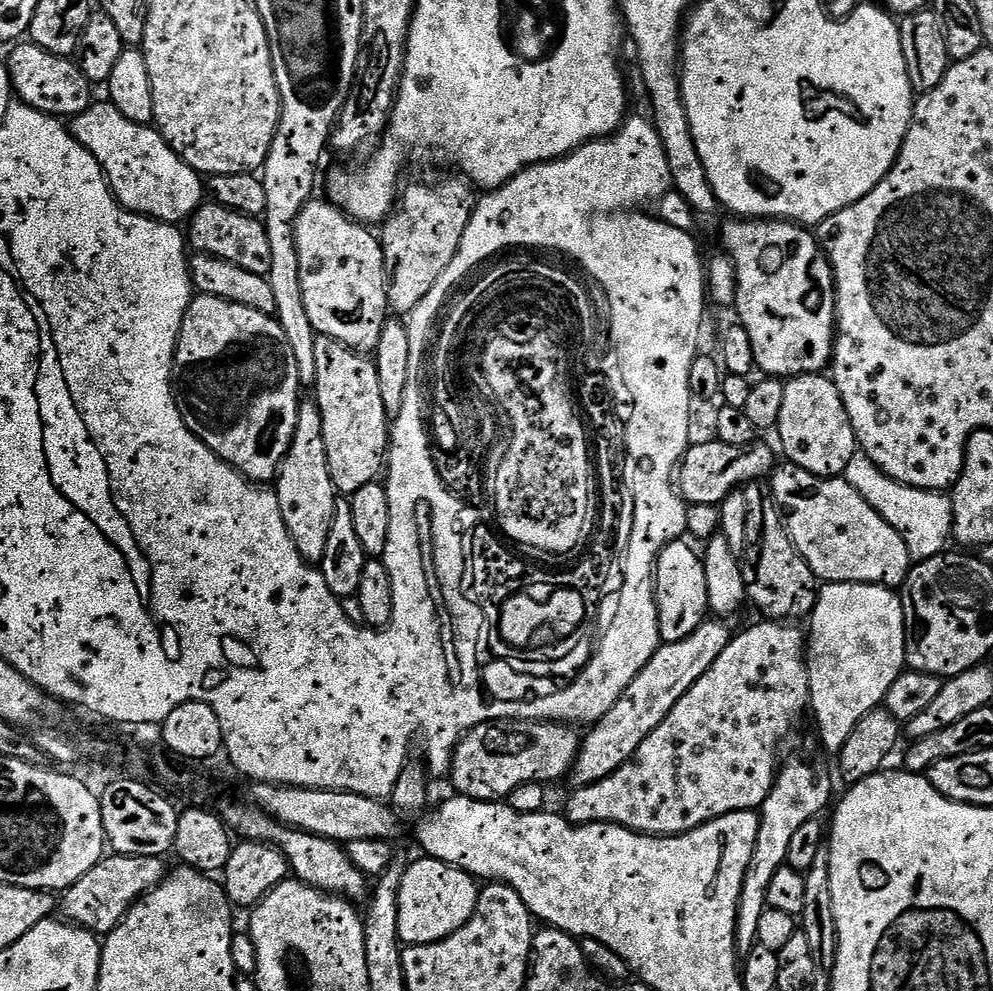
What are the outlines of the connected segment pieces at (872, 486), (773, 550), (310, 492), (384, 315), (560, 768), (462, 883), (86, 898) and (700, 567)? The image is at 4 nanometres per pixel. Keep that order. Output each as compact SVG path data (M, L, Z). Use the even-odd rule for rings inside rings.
M857 451L846 466L843 479L848 481L872 509L894 530L902 534L913 561L929 560L949 547L952 534L952 501L943 491L930 488L915 488L890 478L865 452Z
M753 482L745 484L742 491L748 499L749 505L760 507L764 521L760 524L760 533L756 536L756 545L751 545L750 552L756 557L752 565L747 565L748 600L758 611L761 617L772 622L800 622L803 618L811 617L818 595L818 581L806 558L794 546L783 515L776 504L772 493L771 483Z
M301 399L298 410L298 426L294 442L286 454L284 463L274 481L274 491L286 530L298 546L298 554L309 564L319 565L326 554L326 542L330 539L330 526L334 522L338 493L330 478L330 466L326 458L326 438L322 438L322 414L315 399Z
M313 198L302 210L296 224L296 245L300 253L300 277L302 278L302 302L306 302L306 314L317 334L329 336L365 354L375 353L382 338L384 323L390 319L388 307L388 282L384 274L384 245L377 233L346 215L341 208L327 199Z
M493 720L465 732L452 755L450 781L457 793L475 800L503 801L531 780L549 782L569 775L580 752L581 733L564 722L551 720Z
M419 859L405 867L402 890L398 890L398 934L404 946L445 940L477 915L482 900L477 877L441 860Z
M105 855L91 870L86 870L74 886L63 889L58 908L63 919L103 938L120 925L136 901L151 892L166 878L165 861L158 856ZM64 896L64 897L63 897ZM64 911L64 912L63 912Z
M687 539L672 540L662 551L656 560L656 604L659 606L660 638L663 643L682 642L698 626L704 623L709 615L708 594L706 592L706 574L704 573L704 561L701 553L691 548L693 545Z

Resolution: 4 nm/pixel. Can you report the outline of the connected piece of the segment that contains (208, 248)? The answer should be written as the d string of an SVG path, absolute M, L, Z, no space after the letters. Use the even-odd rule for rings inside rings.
M205 202L192 215L186 228L186 236L191 247L193 249L196 247L197 253L234 262L234 266L242 266L242 270L250 270L259 276L268 277L270 274L270 238L266 238L264 225L255 216L247 216L245 212L235 212L225 204Z

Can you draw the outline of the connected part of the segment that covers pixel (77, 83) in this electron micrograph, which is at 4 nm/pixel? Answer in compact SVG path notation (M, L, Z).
M31 42L17 43L12 50L6 57L6 63L12 79L12 91L21 103L57 118L71 118L82 114L82 110L94 103L94 85L86 78L86 74L82 74L75 59L50 54L50 50L42 50L42 46Z

